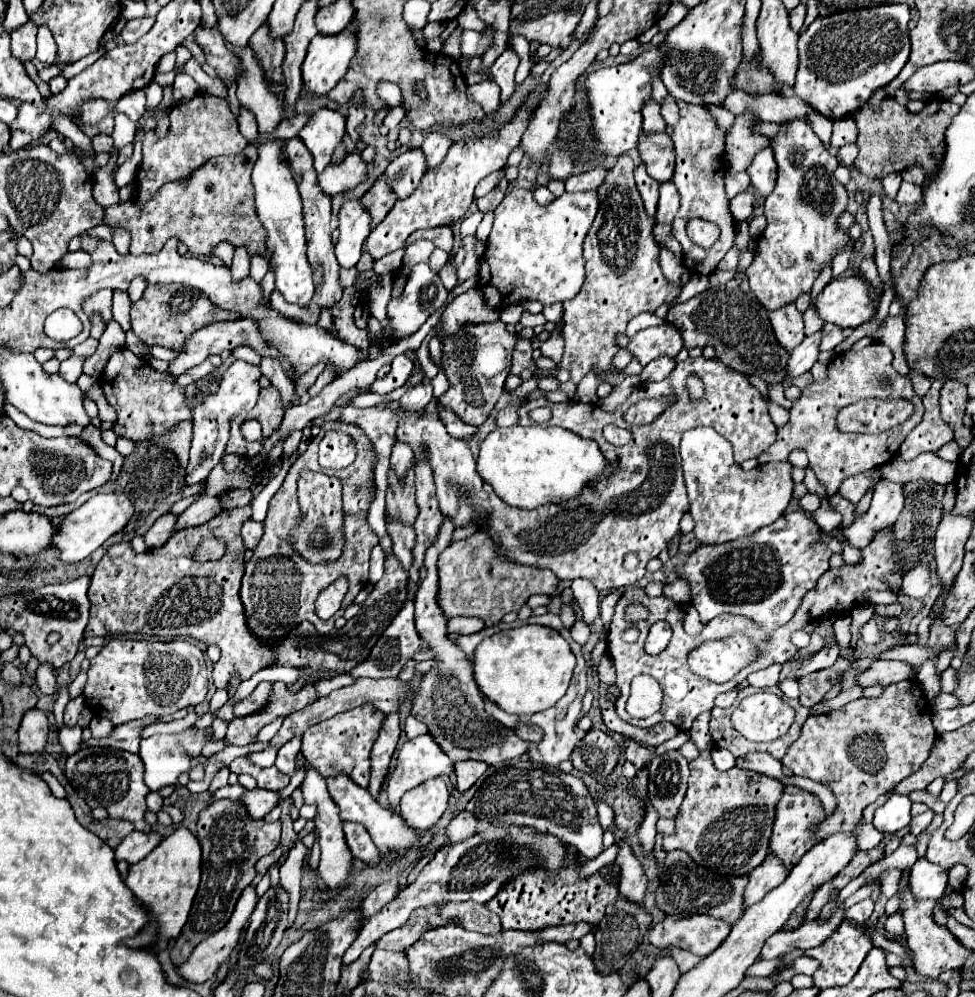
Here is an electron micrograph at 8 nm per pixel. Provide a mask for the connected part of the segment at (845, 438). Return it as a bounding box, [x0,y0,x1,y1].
[758,341,924,497]

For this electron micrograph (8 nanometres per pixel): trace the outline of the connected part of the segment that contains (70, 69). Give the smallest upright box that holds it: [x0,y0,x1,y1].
[60,48,106,79]

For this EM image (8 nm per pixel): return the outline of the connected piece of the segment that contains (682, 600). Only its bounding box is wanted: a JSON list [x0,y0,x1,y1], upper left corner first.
[664,579,690,605]

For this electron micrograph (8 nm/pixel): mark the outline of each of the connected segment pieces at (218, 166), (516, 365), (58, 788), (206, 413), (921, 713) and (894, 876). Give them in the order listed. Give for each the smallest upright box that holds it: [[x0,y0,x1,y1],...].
[[104,145,268,257],[510,337,538,375],[36,773,66,797],[186,361,260,485],[780,681,936,849],[882,869,900,897]]

